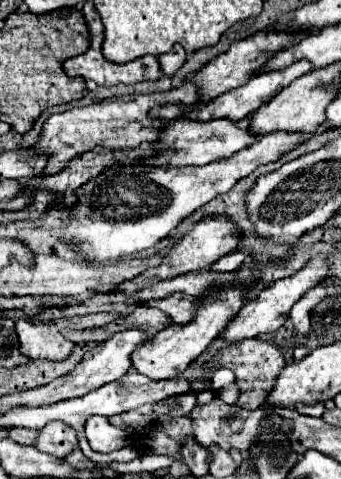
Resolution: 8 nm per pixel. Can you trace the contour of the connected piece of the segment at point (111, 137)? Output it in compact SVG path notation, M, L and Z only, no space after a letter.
M184 83L178 89L170 89L164 93L150 93L150 95L128 95L128 97L114 97L106 99L100 103L94 103L90 107L78 107L70 109L64 113L50 115L42 127L42 133L38 141L34 143L36 153L46 153L48 163L42 169L40 177L48 177L58 173L68 165L70 159L80 157L86 151L92 151L94 147L108 147L108 149L128 149L128 147L138 147L140 143L148 143L156 139L158 127L162 127L160 119L152 119L148 111L154 105L164 105L164 103L184 103L184 105L194 105L198 101L196 87L190 83Z

